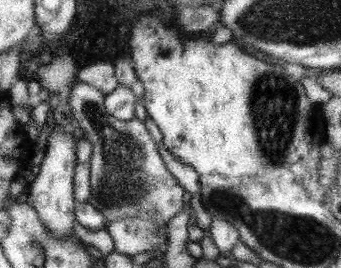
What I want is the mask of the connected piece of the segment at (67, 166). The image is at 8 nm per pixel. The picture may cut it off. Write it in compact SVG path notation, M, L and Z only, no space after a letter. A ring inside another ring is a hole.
M55 126L53 132L47 139L45 157L41 163L40 172L36 177L31 177L32 187L27 201L34 206L38 212L40 223L48 228L52 236L58 238L70 238L74 234L74 167L76 167L76 148L74 148L74 137L65 128Z

